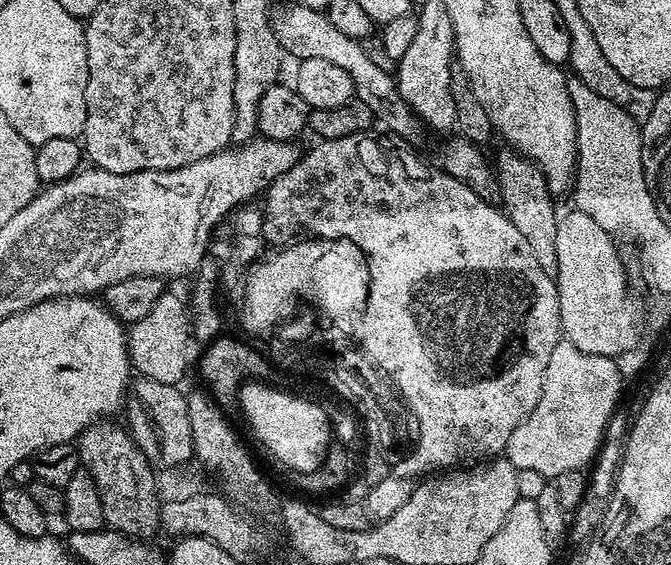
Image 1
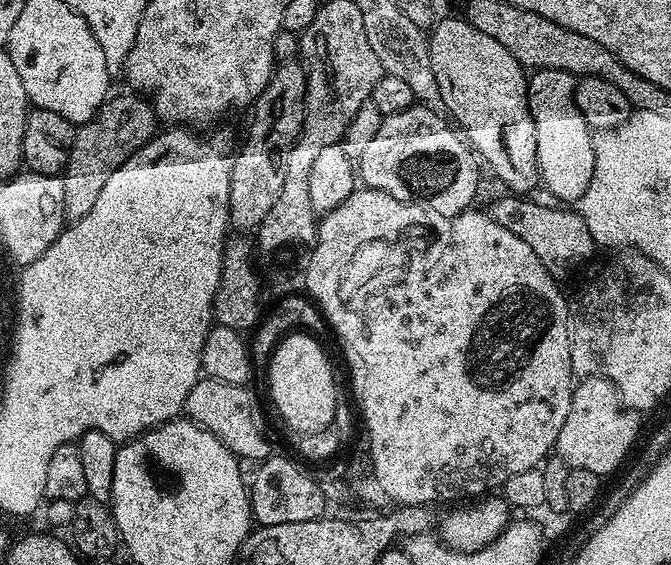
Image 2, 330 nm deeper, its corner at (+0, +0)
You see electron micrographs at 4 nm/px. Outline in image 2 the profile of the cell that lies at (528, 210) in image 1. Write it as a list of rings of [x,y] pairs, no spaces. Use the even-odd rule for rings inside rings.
[[[465,18],[437,19],[430,29],[428,49],[444,112],[466,137],[487,171],[489,168],[509,193],[530,193],[532,187],[537,187],[538,169],[534,118],[528,109],[529,77],[524,65],[505,46],[476,30]]]

